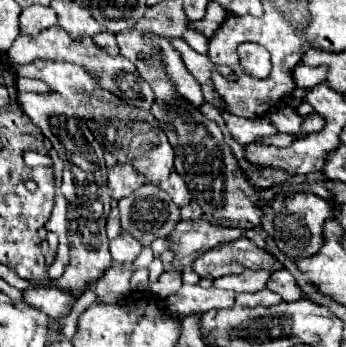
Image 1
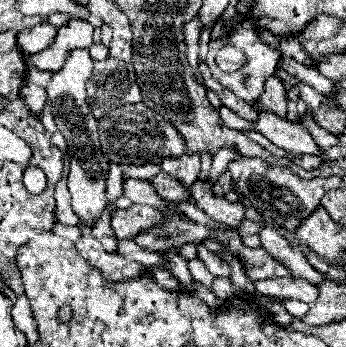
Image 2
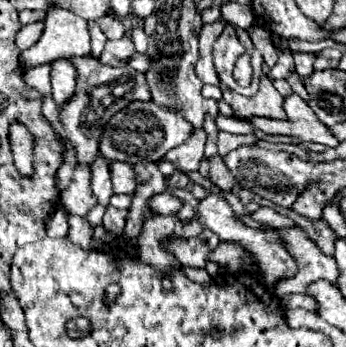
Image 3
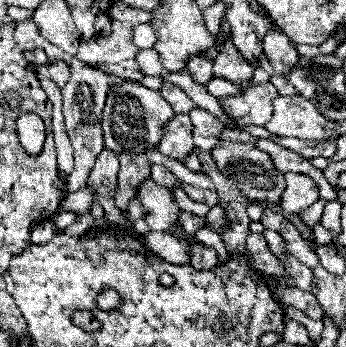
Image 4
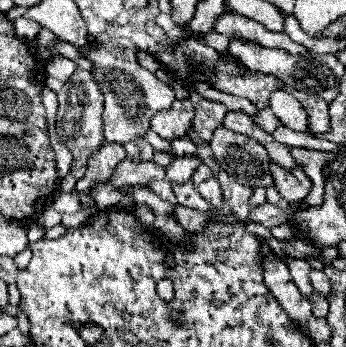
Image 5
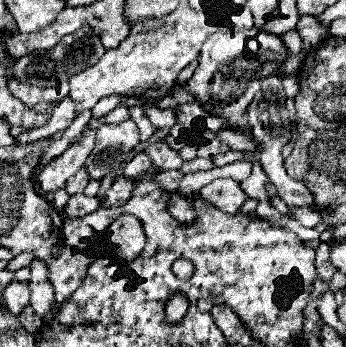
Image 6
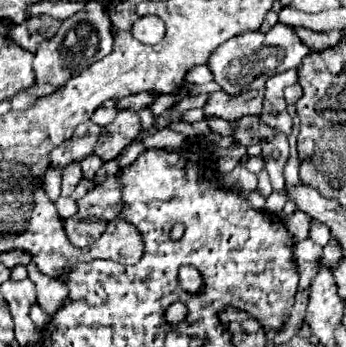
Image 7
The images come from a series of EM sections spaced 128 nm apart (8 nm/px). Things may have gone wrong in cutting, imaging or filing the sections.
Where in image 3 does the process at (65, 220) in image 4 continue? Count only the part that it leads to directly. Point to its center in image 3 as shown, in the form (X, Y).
(78, 200)

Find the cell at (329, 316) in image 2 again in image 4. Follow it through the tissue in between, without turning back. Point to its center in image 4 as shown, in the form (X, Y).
(329, 260)

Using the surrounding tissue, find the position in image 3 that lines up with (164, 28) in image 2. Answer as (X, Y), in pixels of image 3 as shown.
(167, 29)

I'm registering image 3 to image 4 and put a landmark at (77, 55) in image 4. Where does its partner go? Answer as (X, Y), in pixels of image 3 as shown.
(82, 58)

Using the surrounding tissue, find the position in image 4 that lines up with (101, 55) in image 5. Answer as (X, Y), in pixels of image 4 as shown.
(98, 58)

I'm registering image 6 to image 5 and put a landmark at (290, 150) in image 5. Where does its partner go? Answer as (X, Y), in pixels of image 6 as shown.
(56, 152)

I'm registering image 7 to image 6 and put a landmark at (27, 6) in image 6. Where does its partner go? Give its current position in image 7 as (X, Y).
(28, 4)

